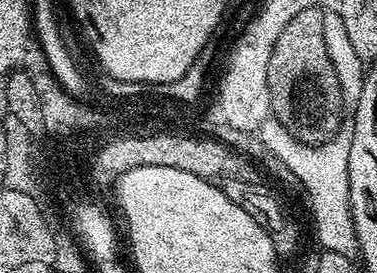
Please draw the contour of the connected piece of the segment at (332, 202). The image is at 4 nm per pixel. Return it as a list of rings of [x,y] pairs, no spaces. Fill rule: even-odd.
[[[274,119],[266,120],[258,133],[263,140],[264,150],[268,154],[272,153],[303,184],[303,189],[307,192],[307,205],[311,208],[311,225],[319,240],[318,248],[350,254],[353,249],[349,199],[350,140],[346,136],[335,135],[323,144],[303,144]]]

